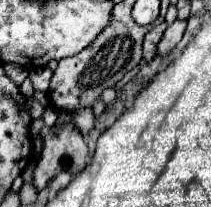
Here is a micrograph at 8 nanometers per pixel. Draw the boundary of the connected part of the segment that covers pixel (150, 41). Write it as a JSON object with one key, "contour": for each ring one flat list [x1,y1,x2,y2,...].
{"contour":[[166,22,156,24,156,26,144,36,144,58,146,58,146,60,152,60,152,58,154,58,156,46,158,46,158,42,160,42,160,38,162,38,162,34,164,34,166,28,168,28]]}

